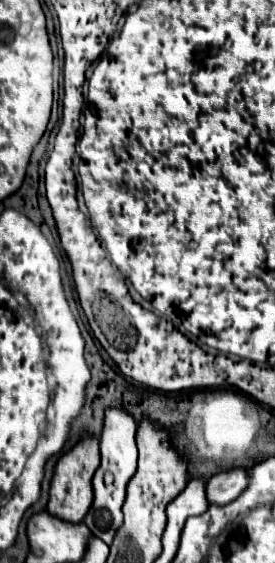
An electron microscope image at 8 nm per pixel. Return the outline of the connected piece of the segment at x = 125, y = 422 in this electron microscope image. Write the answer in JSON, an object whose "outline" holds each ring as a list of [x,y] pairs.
{"outline":[[[121,406],[107,408],[103,416],[103,430],[101,430],[101,466],[93,476],[93,504],[85,516],[85,526],[101,538],[105,544],[111,544],[117,526],[121,526],[121,502],[125,500],[125,488],[131,474],[137,470],[137,446],[135,446],[135,418]]]}

